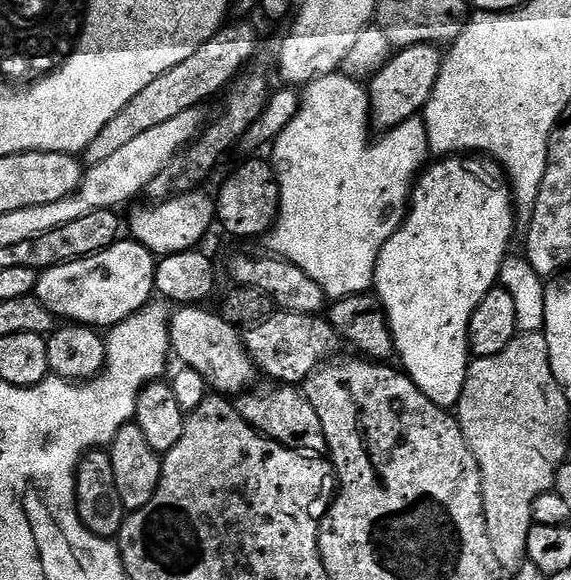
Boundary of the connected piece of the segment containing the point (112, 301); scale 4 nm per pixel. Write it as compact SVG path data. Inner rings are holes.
M117 239L101 253L79 257L43 270L36 279L34 296L50 311L53 318L68 323L91 325L107 331L122 323L153 300L156 293L158 257L133 239Z

